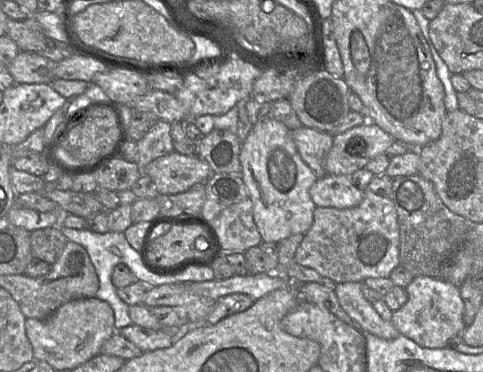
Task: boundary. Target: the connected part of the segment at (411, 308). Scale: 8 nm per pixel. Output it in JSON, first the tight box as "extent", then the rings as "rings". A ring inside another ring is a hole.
{"extent":[392,276,466,349],"rings":[[[417,276],[405,289],[408,301],[393,312],[392,318],[401,335],[421,347],[441,349],[448,347],[449,340],[466,329],[460,286],[439,277]]]}

